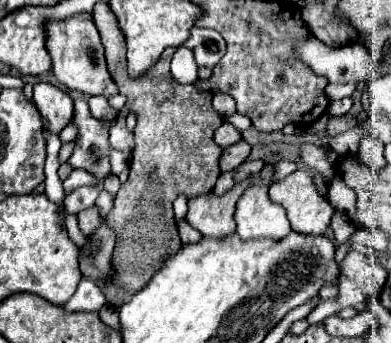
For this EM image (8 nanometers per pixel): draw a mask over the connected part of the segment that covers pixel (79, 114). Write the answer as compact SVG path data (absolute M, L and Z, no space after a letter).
M78 98L74 100L74 124L78 124L78 138L76 148L72 156L68 158L68 164L72 168L82 168L88 172L94 172L94 176L104 182L110 174L110 142L108 142L108 130L92 118L88 110L88 102Z

